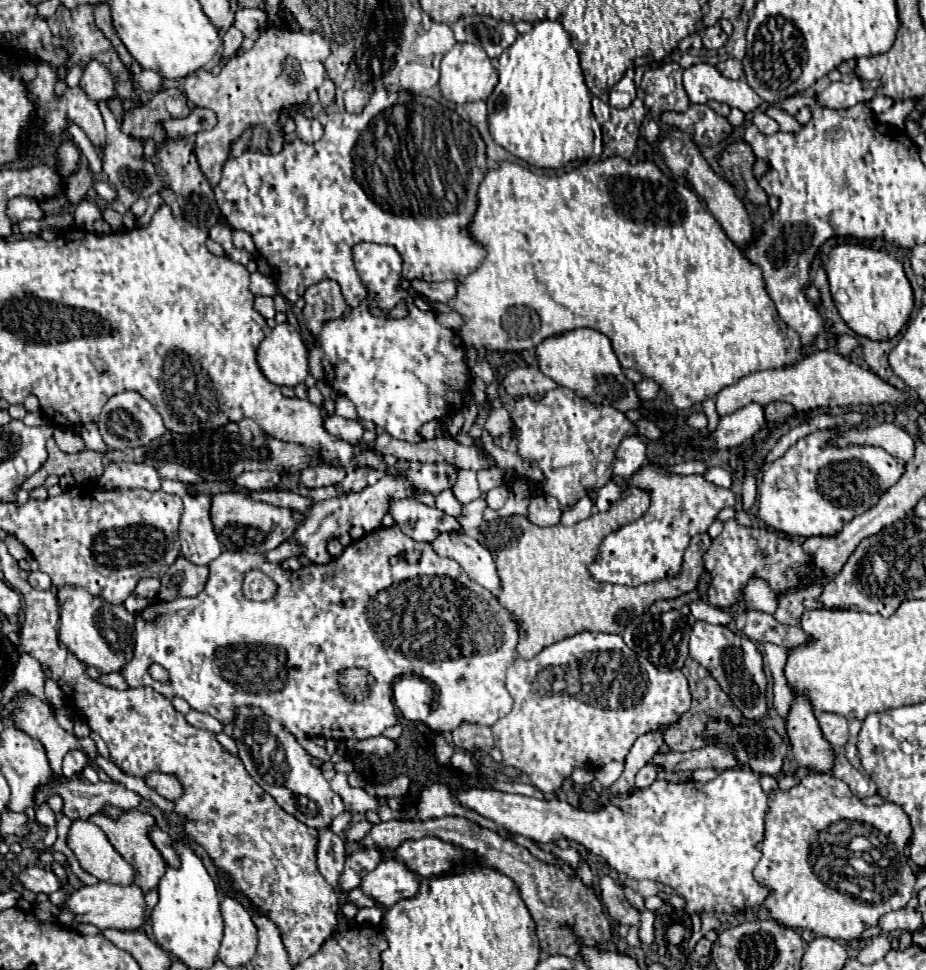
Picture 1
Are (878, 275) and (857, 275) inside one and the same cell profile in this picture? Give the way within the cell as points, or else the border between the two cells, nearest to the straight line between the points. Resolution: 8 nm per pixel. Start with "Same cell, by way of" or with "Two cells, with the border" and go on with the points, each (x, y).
Same cell, by way of (867, 282)

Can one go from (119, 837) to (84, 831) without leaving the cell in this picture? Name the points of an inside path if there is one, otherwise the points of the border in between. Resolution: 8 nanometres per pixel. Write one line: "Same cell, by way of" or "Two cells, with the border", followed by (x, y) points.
Two cells, with the border (88, 820), (104, 831), (114, 849), (137, 871), (135, 884)

